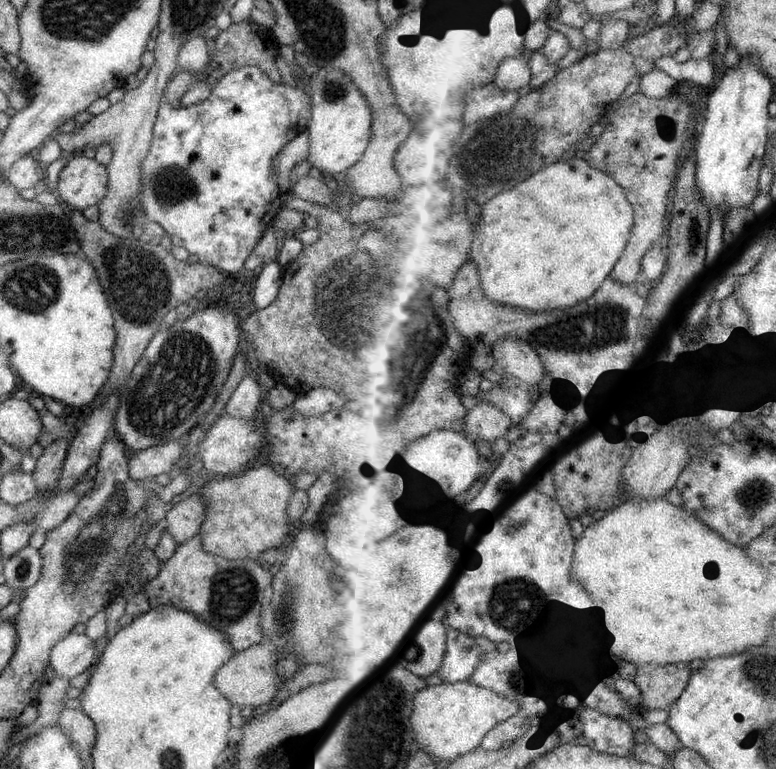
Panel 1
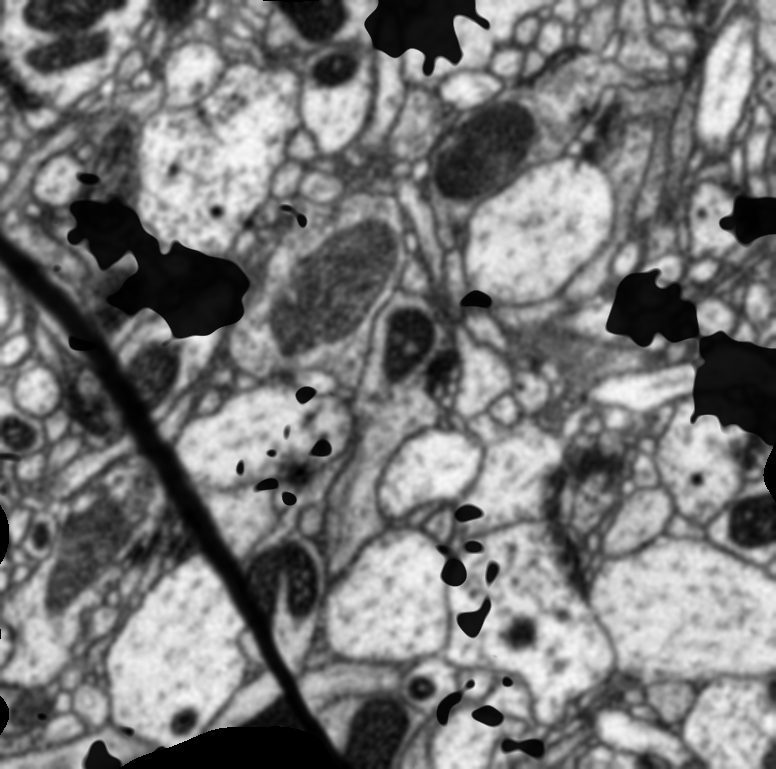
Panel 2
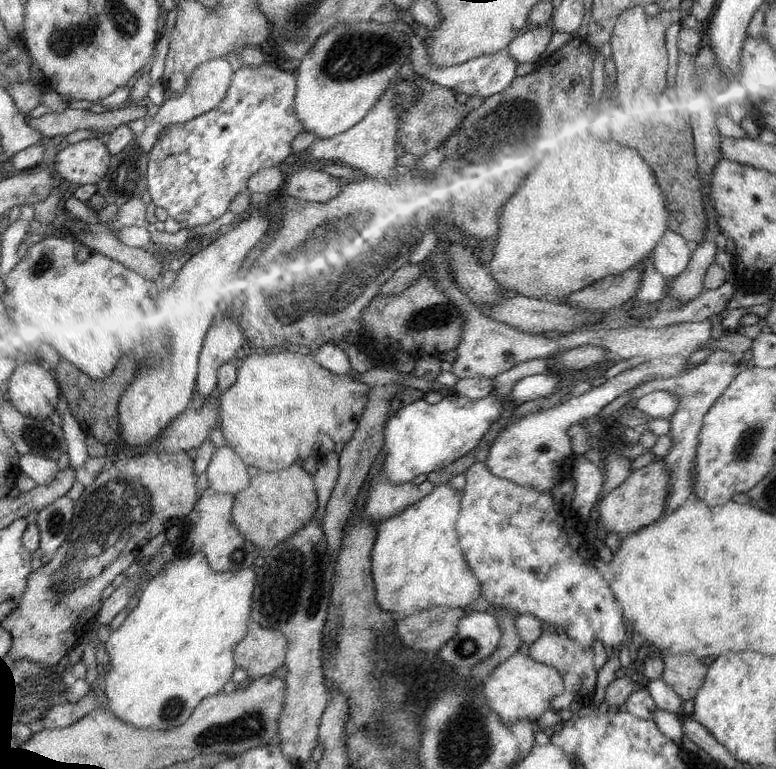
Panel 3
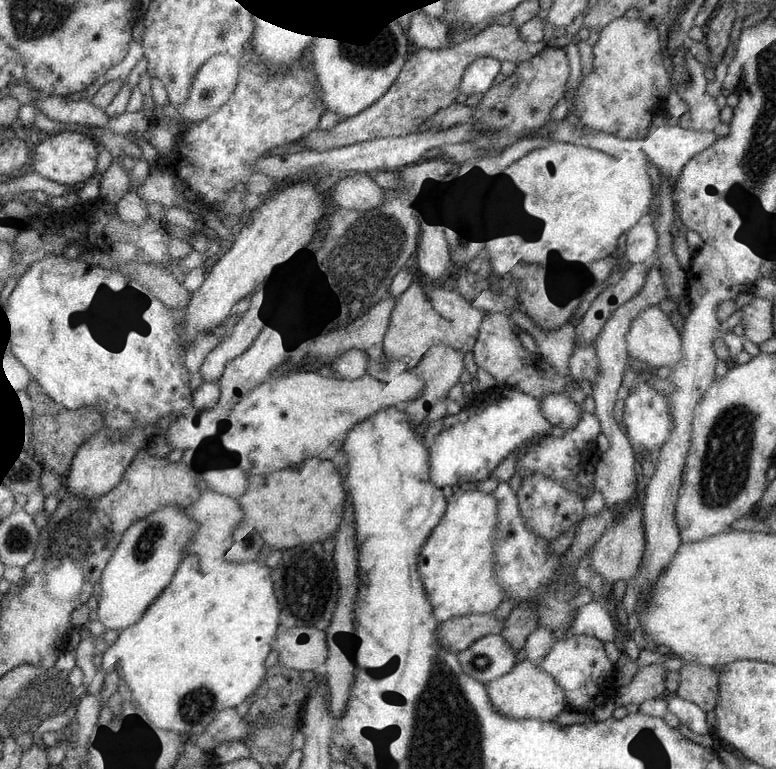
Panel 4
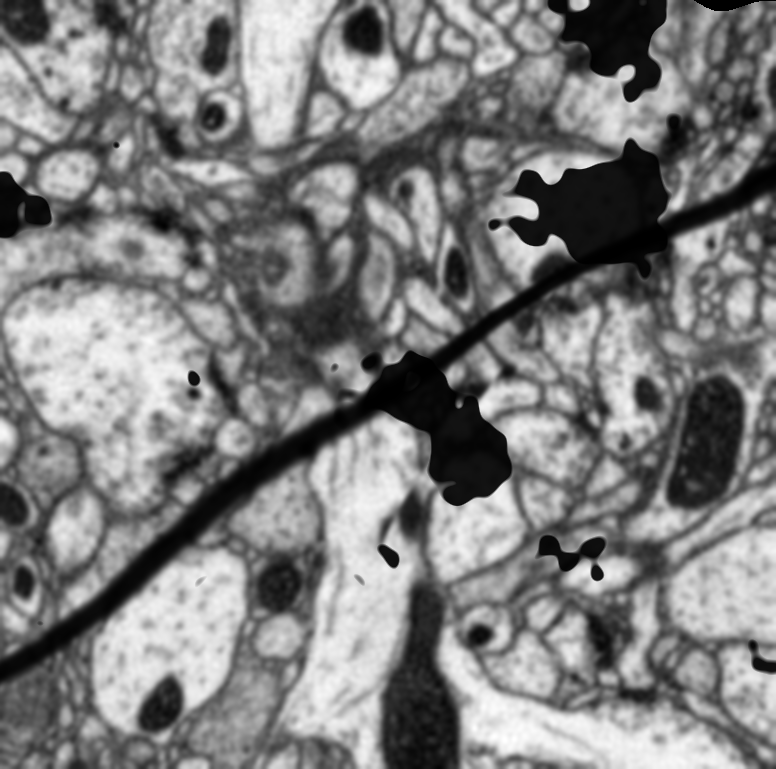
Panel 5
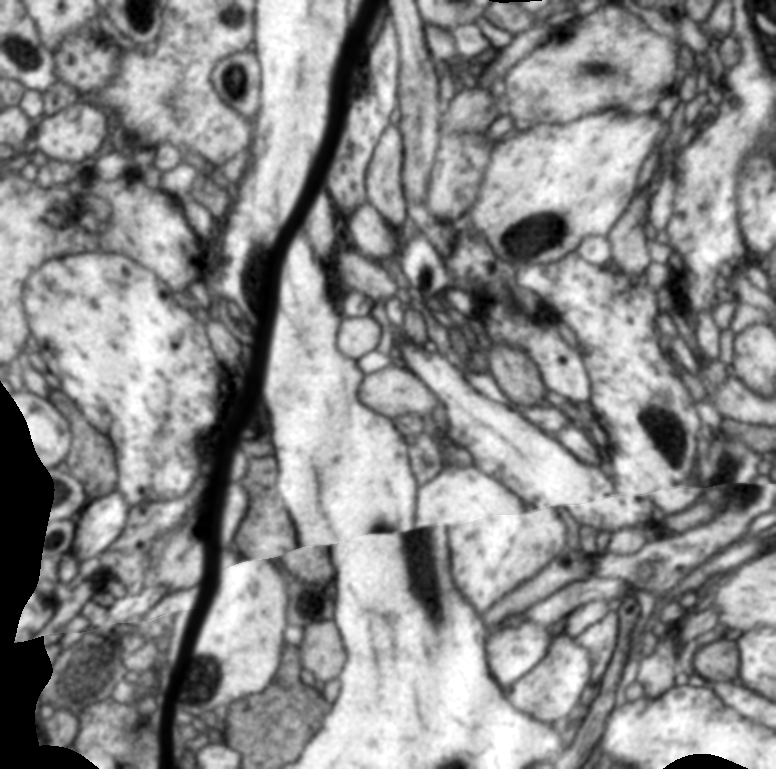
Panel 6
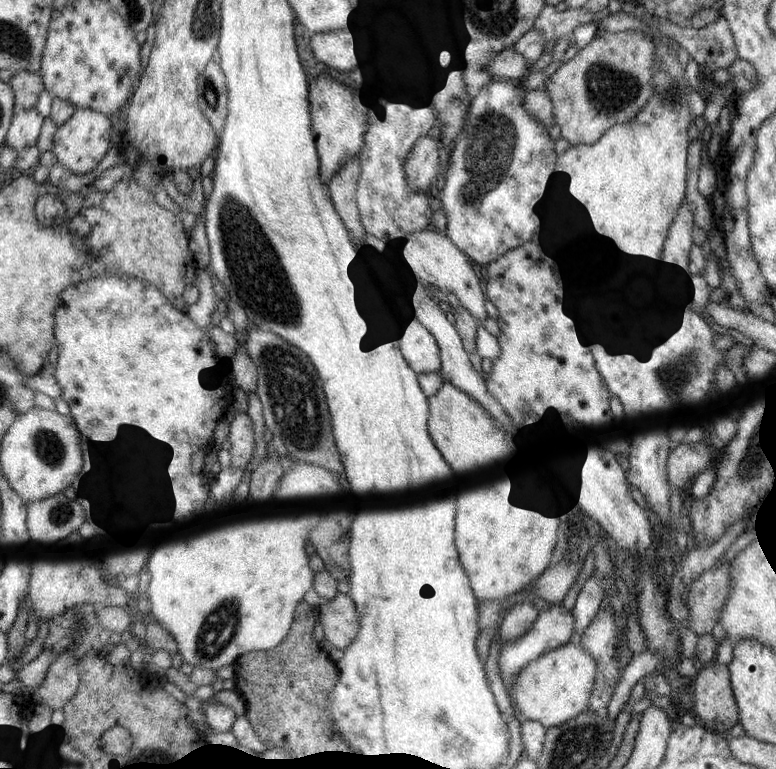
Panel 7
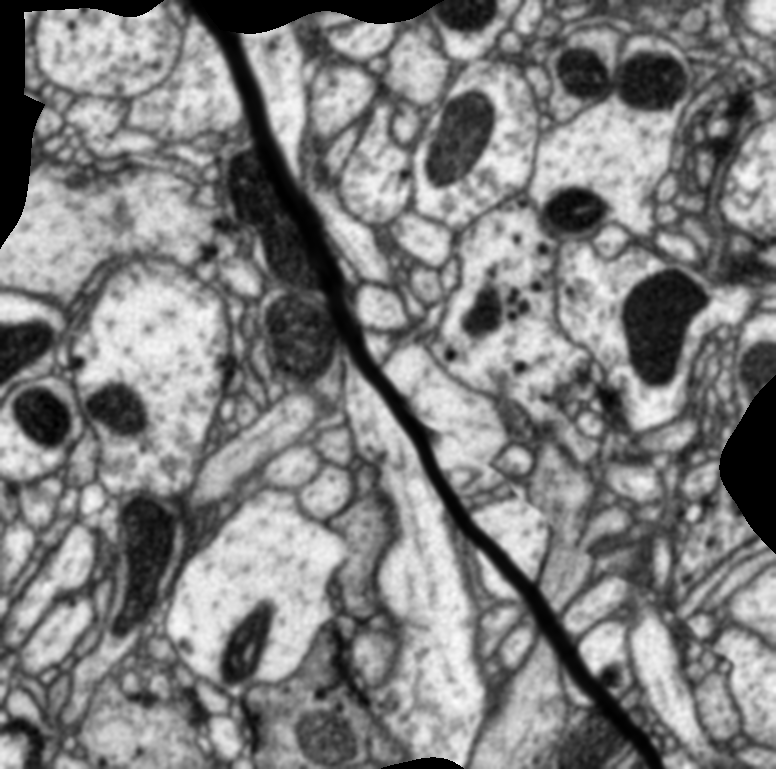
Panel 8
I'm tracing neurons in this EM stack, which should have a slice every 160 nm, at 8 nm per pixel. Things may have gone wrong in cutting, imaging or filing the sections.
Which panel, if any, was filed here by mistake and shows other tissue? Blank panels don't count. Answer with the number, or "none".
none

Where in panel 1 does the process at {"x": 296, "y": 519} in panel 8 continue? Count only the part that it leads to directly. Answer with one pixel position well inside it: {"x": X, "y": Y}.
{"x": 159, "y": 719}

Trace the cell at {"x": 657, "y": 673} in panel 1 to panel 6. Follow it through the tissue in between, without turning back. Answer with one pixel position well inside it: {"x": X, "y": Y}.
{"x": 715, "y": 661}

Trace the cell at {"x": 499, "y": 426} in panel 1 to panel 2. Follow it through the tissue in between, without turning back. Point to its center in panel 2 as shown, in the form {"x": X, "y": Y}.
{"x": 484, "y": 375}

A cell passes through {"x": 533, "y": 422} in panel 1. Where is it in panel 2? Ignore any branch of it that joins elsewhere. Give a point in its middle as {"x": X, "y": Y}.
{"x": 532, "y": 392}

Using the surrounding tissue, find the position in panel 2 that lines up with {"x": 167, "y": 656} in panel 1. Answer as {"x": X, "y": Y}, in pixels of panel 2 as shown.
{"x": 181, "y": 625}

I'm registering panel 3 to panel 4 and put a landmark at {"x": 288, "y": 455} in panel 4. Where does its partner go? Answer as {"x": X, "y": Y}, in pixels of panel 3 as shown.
{"x": 296, "y": 443}

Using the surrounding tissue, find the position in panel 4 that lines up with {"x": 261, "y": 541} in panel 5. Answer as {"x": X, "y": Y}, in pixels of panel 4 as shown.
{"x": 294, "y": 545}

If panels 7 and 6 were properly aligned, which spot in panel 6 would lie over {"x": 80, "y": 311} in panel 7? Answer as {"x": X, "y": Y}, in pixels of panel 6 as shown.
{"x": 70, "y": 283}

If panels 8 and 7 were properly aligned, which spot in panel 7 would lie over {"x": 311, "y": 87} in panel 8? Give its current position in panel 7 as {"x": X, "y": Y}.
{"x": 309, "y": 77}

